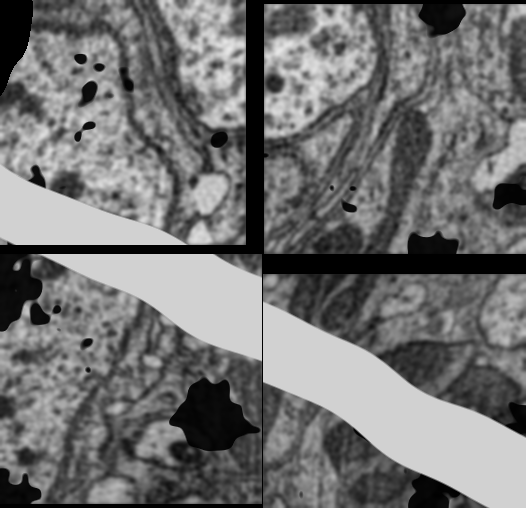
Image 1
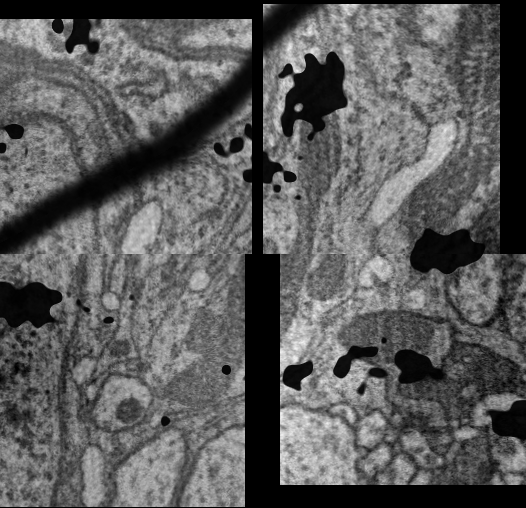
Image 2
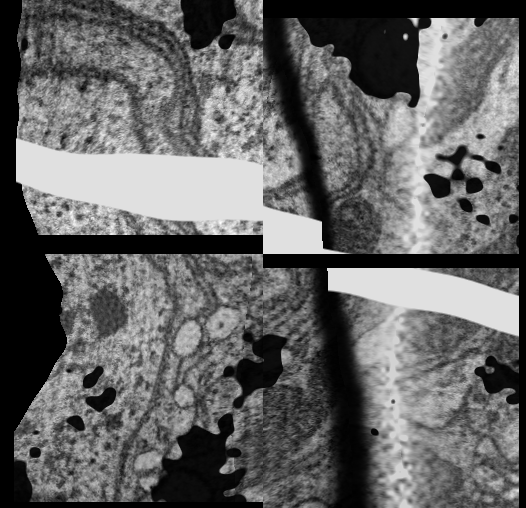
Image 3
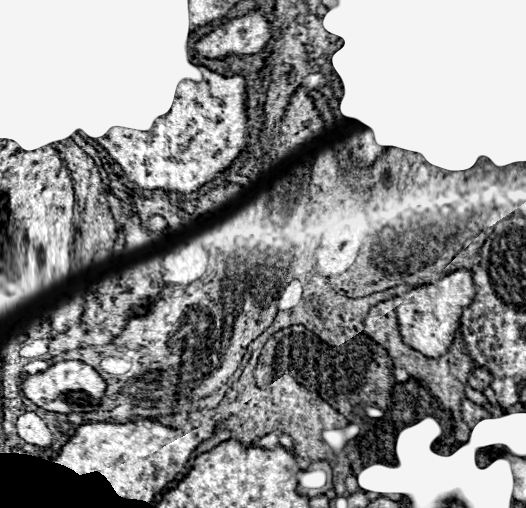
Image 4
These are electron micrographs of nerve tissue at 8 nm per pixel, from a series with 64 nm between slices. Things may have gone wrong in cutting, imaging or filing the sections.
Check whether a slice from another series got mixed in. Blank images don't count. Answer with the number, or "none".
none

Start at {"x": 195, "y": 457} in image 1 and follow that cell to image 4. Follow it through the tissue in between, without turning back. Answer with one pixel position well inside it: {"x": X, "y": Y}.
{"x": 70, "y": 388}

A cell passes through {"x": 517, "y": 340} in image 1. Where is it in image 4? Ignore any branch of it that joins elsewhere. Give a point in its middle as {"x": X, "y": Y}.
{"x": 427, "y": 318}

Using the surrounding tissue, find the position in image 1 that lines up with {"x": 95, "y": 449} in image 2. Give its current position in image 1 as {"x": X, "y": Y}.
{"x": 120, "y": 476}

